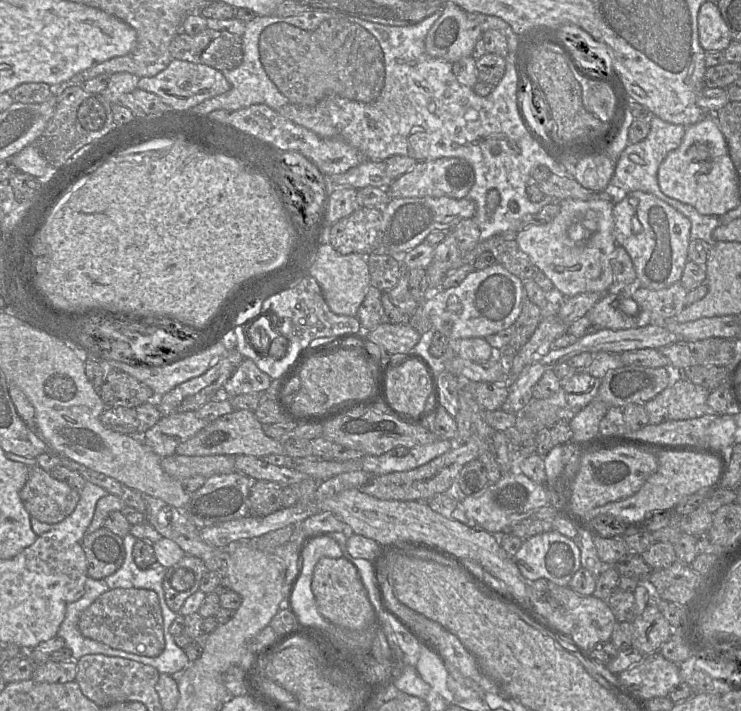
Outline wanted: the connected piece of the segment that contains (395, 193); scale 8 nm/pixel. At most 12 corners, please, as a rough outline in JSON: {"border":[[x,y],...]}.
{"border":[[462,158],[417,162],[391,199],[465,198],[475,182]]}

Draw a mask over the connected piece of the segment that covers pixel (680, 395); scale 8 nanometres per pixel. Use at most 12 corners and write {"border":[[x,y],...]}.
{"border":[[676,376],[644,404],[649,423],[713,413],[710,391]]}

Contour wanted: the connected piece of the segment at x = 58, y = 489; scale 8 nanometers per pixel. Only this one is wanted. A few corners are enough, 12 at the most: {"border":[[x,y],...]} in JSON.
{"border":[[36,464],[20,497],[31,517],[55,524],[80,493]]}

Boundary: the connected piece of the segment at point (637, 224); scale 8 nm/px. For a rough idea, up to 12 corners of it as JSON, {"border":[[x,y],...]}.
{"border":[[653,194],[614,196],[636,286],[680,282],[690,220]]}

